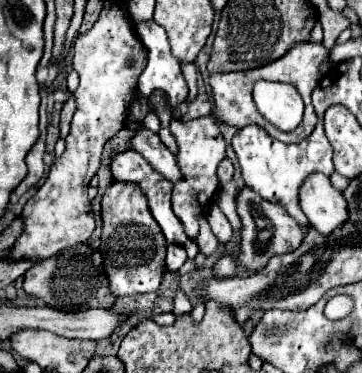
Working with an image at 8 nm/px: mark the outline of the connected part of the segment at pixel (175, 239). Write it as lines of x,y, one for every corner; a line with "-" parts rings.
126,151
120,153
118,159
114,159
116,163
116,179
122,181
136,181
142,191
148,197
150,203
150,211
154,215
154,219
158,221
158,225
162,227
162,233
166,237
168,243
178,243
184,245
188,241
180,219
174,215
172,207
170,207
170,193
172,193
172,183
168,179
164,179
160,173
156,173
150,163
136,151

